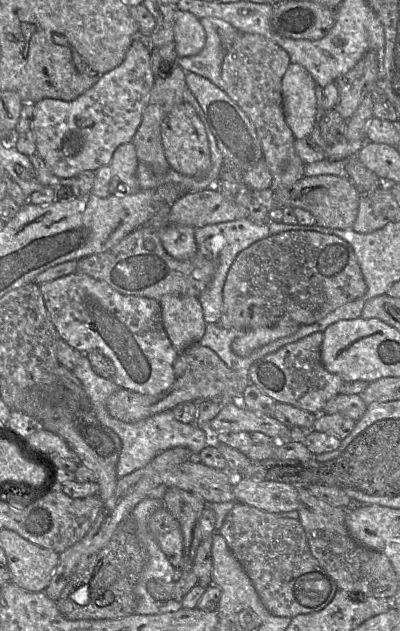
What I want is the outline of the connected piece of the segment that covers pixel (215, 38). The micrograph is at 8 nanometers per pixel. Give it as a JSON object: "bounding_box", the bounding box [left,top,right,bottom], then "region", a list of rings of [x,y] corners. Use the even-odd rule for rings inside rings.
{"bounding_box":[177,17,245,90],"region":[[[216,17],[199,19],[206,32],[205,46],[197,55],[178,57],[177,64],[185,72],[193,72],[208,78],[223,90],[221,70],[226,50],[239,35],[245,33],[240,33],[230,23]]]}

